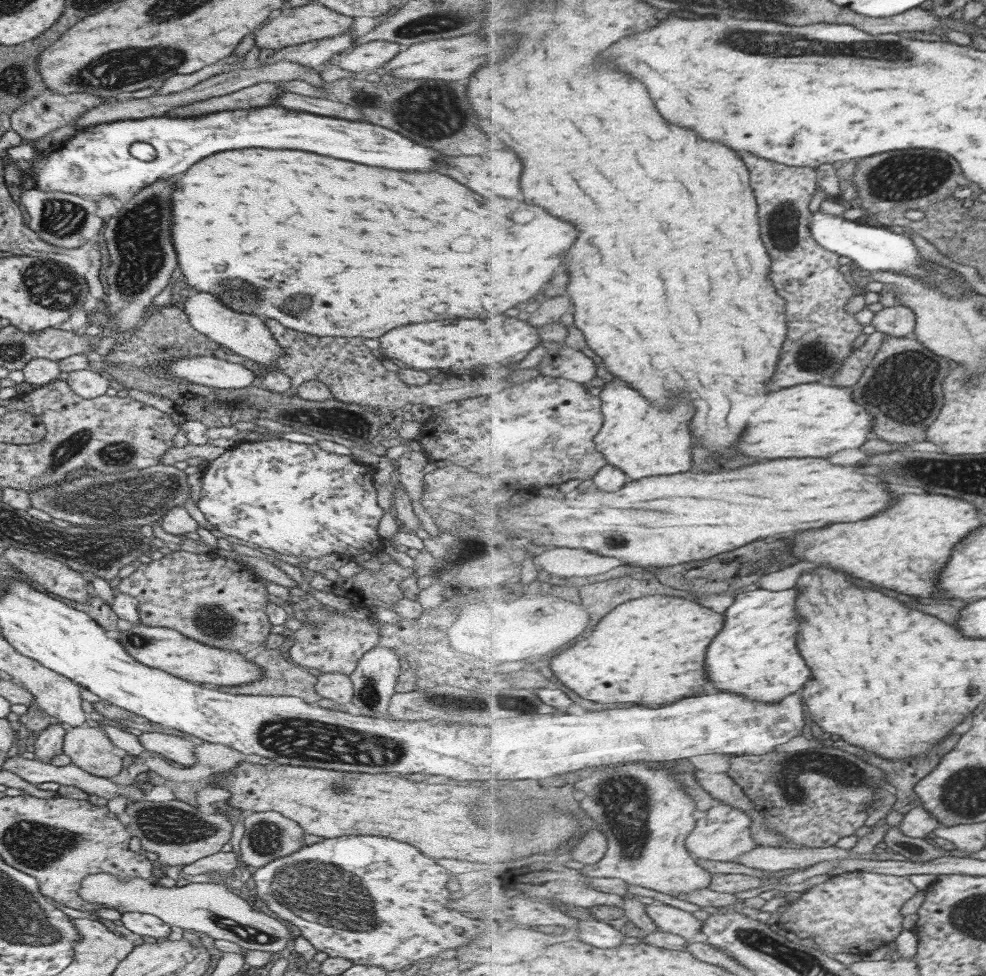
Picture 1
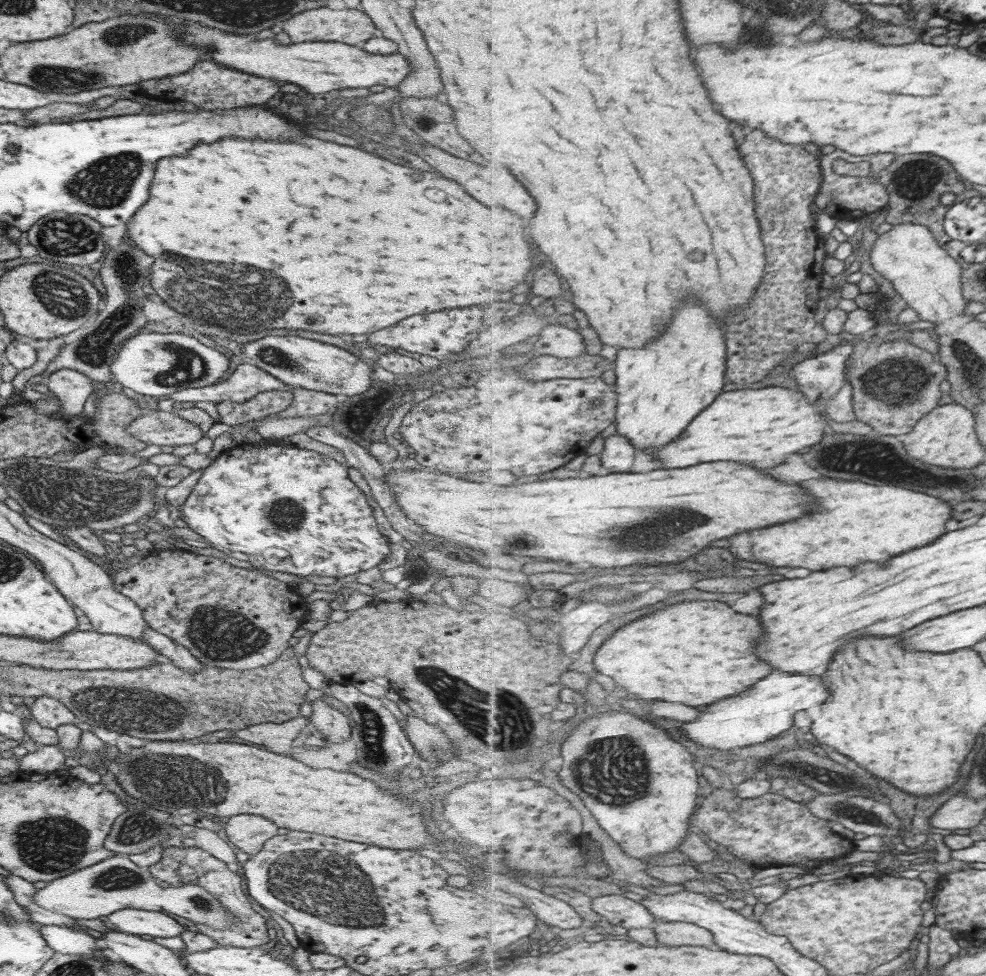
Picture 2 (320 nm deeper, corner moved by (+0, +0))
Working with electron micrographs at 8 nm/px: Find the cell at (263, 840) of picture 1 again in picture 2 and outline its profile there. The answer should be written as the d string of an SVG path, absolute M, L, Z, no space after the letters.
M237 814L222 822L229 843L248 855L257 854L269 838L277 835L278 827L261 816Z

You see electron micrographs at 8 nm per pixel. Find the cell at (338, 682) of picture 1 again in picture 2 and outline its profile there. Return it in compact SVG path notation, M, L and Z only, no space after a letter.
M319 697L310 704L312 714L308 720L314 733L318 733L322 738L324 736L329 744L341 744L350 737L351 728L347 716L329 707Z

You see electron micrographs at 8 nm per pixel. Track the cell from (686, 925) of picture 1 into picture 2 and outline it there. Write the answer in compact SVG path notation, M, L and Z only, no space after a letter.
M659 921L654 930L661 947L686 945L716 947L715 935L710 930L693 923Z

